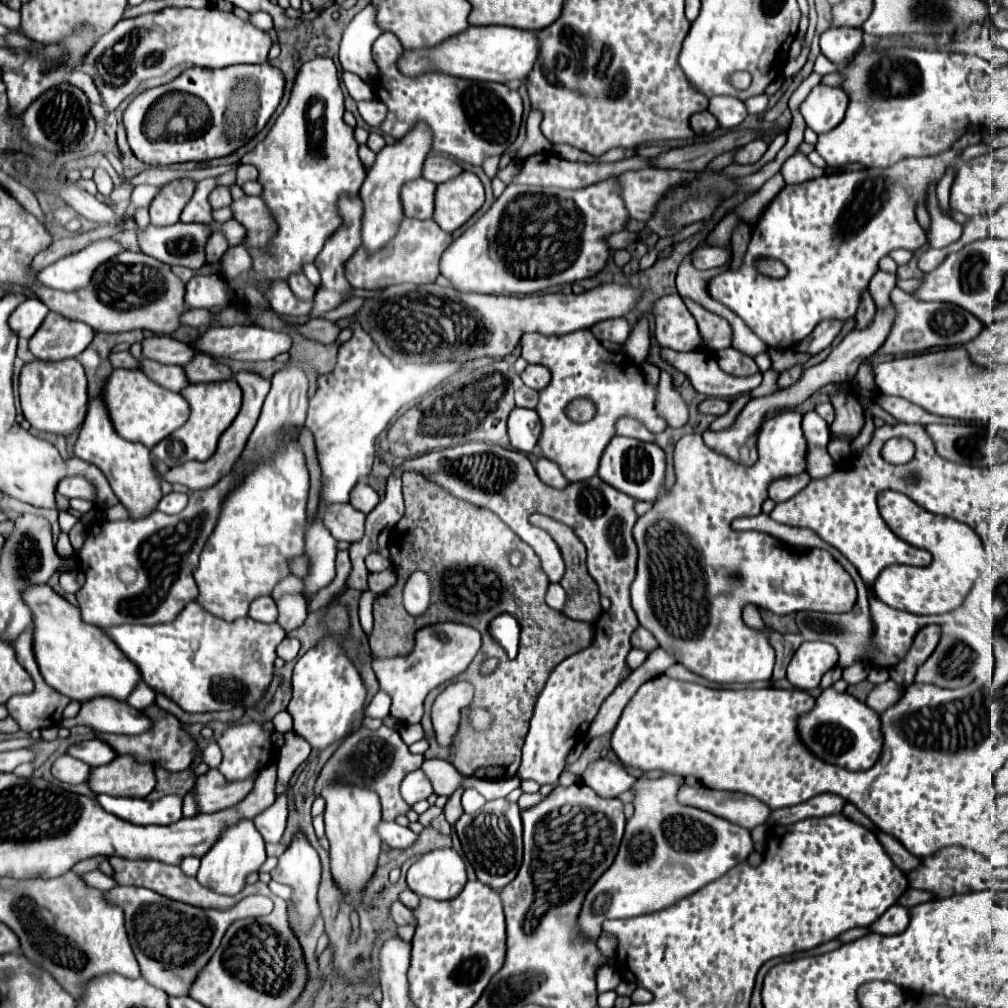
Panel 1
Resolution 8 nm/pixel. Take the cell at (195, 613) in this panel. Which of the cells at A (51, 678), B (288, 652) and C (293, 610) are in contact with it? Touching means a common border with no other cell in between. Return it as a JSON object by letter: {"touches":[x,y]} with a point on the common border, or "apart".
{"A":{"touches":[124,654]},"B":{"touches":[278,645]},"C":{"touches":[281,628]}}

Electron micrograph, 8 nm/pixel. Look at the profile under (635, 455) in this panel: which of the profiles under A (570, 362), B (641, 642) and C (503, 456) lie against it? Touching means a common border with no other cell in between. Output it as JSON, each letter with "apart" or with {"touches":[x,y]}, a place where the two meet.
{"A":{"touches":[602,454]},"B":"apart","C":{"touches":[616,488]}}

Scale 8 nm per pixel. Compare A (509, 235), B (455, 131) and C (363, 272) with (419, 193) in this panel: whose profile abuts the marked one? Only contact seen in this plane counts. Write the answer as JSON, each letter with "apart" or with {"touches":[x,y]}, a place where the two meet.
{"A":"apart","B":"apart","C":{"touches":[417,218]}}

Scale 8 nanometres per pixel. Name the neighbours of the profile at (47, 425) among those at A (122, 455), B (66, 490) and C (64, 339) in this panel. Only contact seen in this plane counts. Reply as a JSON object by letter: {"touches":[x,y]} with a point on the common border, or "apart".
{"A":{"touches":[85,417]},"B":"apart","C":{"touches":[55,360]}}

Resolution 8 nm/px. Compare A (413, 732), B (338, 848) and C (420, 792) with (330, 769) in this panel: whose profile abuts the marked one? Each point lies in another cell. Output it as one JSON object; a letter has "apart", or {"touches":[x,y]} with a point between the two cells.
{"A":{"touches":[402,738]},"B":{"touches":[358,787]},"C":{"touches":[400,784]}}

